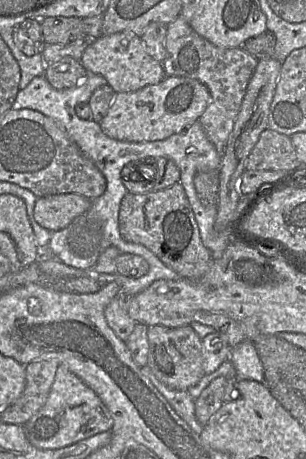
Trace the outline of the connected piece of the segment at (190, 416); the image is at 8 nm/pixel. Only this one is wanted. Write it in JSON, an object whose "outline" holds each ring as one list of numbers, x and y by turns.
{"outline":[[148,365,142,368,146,377,155,385,157,390,170,403,175,412,190,426,190,428,201,434,203,425,197,420,195,414,195,399,190,395,188,390,176,390,162,383,150,370]]}

